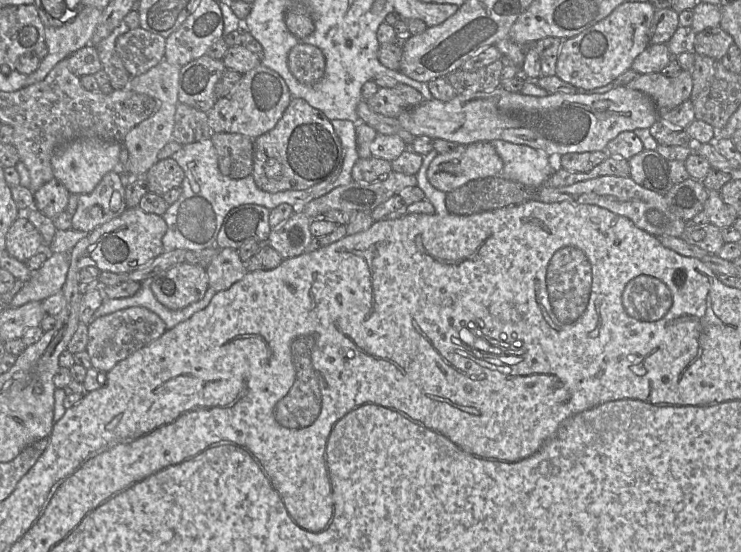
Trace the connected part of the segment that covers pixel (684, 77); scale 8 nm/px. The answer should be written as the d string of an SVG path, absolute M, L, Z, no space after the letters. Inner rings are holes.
M681 70L674 77L666 77L660 72L642 74L628 82L626 86L649 95L656 105L660 118L690 98L693 84L691 72Z

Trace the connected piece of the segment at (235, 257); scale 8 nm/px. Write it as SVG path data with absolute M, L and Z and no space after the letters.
M233 248L219 249L217 256L206 268L209 287L214 288L216 292L227 290L247 272L245 263Z

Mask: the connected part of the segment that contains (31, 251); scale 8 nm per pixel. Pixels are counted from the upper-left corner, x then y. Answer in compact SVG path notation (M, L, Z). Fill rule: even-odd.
M21 214L6 234L6 251L10 256L25 263L42 250L45 249L40 232Z

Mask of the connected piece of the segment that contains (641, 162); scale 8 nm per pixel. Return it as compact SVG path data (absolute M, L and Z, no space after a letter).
M643 150L629 160L630 177L640 186L665 196L674 186L668 161L656 150Z

